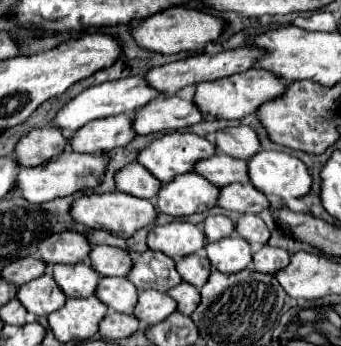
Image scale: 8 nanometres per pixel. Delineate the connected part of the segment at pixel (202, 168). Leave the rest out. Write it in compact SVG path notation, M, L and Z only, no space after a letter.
M217 153L209 161L199 161L195 165L195 171L213 181L219 187L231 185L231 183L247 183L249 181L249 165L243 159L235 159L223 153Z

